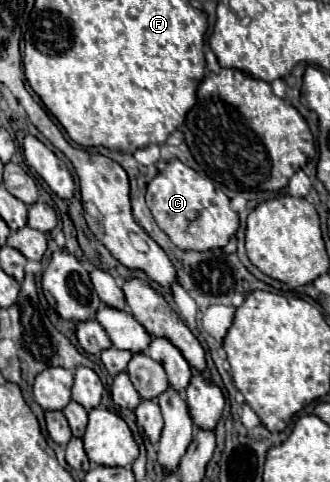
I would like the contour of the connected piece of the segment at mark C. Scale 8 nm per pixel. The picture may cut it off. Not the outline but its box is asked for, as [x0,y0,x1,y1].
[145,159,239,251]

